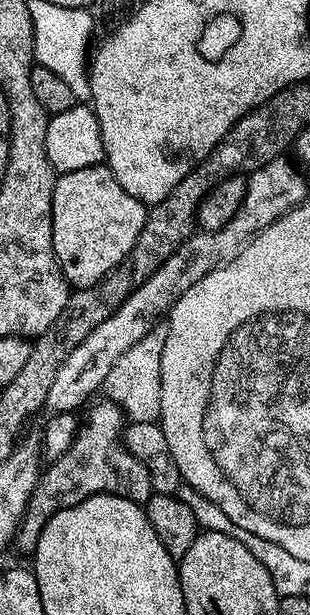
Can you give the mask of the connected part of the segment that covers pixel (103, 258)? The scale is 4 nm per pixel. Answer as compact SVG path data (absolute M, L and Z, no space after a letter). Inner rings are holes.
M106 164L78 168L78 172L59 175L52 197L52 239L60 271L64 273L69 287L92 286L105 278L128 255L130 248L134 248L147 215L144 203L134 200L134 196L130 196L130 192L126 192L126 188L118 184L114 172Z

